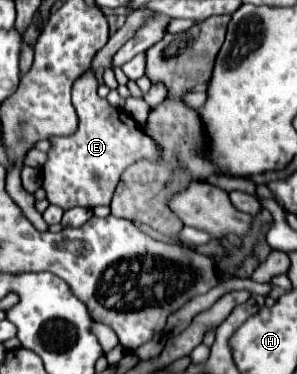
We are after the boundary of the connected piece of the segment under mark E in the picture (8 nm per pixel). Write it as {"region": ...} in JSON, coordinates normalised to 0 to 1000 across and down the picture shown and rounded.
{"region":[[[283,195],[242,233],[242,281],[263,307],[263,345],[229,366],[175,366],[162,430],[141,447],[141,505],[175,548],[222,559],[370,548],[404,468],[458,430],[539,430],[539,388],[512,377],[471,334],[418,297],[377,286],[323,249],[316,195]]]}

